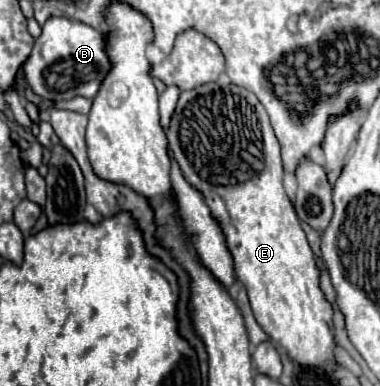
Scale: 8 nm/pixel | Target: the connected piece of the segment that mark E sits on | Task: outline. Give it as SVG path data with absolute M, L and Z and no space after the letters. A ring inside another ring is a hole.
M209 82L209 84L203 84L203 86L197 86L197 88L191 88L191 90L185 90L181 92L179 96L179 102L177 102L177 108L171 116L171 122L169 122L169 128L167 128L167 140L169 140L169 146L171 146L171 152L173 152L173 158L177 160L185 180L203 194L203 200L205 204L209 206L211 210L211 216L215 218L215 222L221 226L223 230L223 238L225 238L225 244L227 244L227 250L231 252L231 258L233 258L233 266L235 266L235 274L237 278L247 286L247 296L249 296L249 302L251 302L251 310L259 322L259 326L267 332L267 336L277 344L281 346L283 350L287 350L287 354L297 360L301 366L313 366L313 368L327 368L327 370L333 370L335 368L335 360L333 360L333 324L331 324L331 318L333 318L333 308L331 304L325 300L321 288L319 288L319 270L317 270L317 264L313 260L313 252L309 248L309 242L305 238L305 232L299 224L299 218L293 210L293 204L289 202L287 194L285 194L285 188L283 188L283 164L281 164L281 150L279 150L279 142L273 134L273 128L269 124L269 118L267 118L267 112L265 108L261 106L261 102L255 98L255 94L251 94L249 90L245 88L239 88L235 84L221 84L221 82ZM225 178L247 178L245 182L231 182L225 186Z

